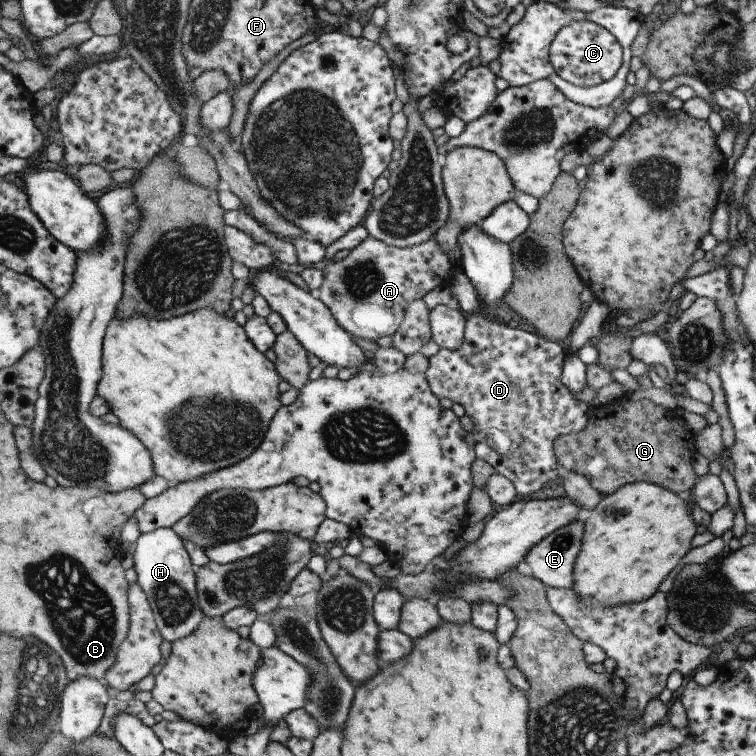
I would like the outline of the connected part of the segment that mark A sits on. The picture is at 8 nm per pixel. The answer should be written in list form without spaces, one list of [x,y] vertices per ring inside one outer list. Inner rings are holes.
[[[373,236],[367,238],[357,245],[350,253],[340,261],[326,263],[324,269],[324,281],[316,295],[334,313],[338,323],[353,336],[363,338],[363,340],[379,340],[383,336],[393,336],[399,330],[407,307],[417,300],[424,300],[425,296],[441,288],[442,285],[452,284],[457,271],[456,264],[452,257],[447,256],[441,250],[441,244],[437,239],[429,240],[419,246],[408,246],[407,248],[397,248],[389,246],[382,240],[377,240]]]

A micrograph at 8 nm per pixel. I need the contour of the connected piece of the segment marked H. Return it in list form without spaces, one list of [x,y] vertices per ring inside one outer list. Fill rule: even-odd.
[[[163,527],[142,534],[133,548],[133,568],[137,582],[145,590],[155,611],[161,636],[171,643],[189,636],[207,617],[198,599],[197,569],[184,543],[174,528]]]

